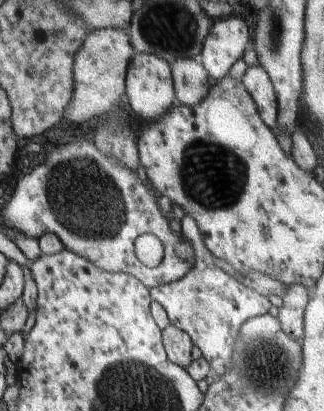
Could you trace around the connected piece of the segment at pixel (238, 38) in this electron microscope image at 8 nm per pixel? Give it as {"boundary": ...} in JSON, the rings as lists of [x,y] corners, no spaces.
{"boundary":[[[239,16],[219,18],[203,44],[202,64],[213,82],[228,77],[233,64],[243,58],[251,34]]]}

